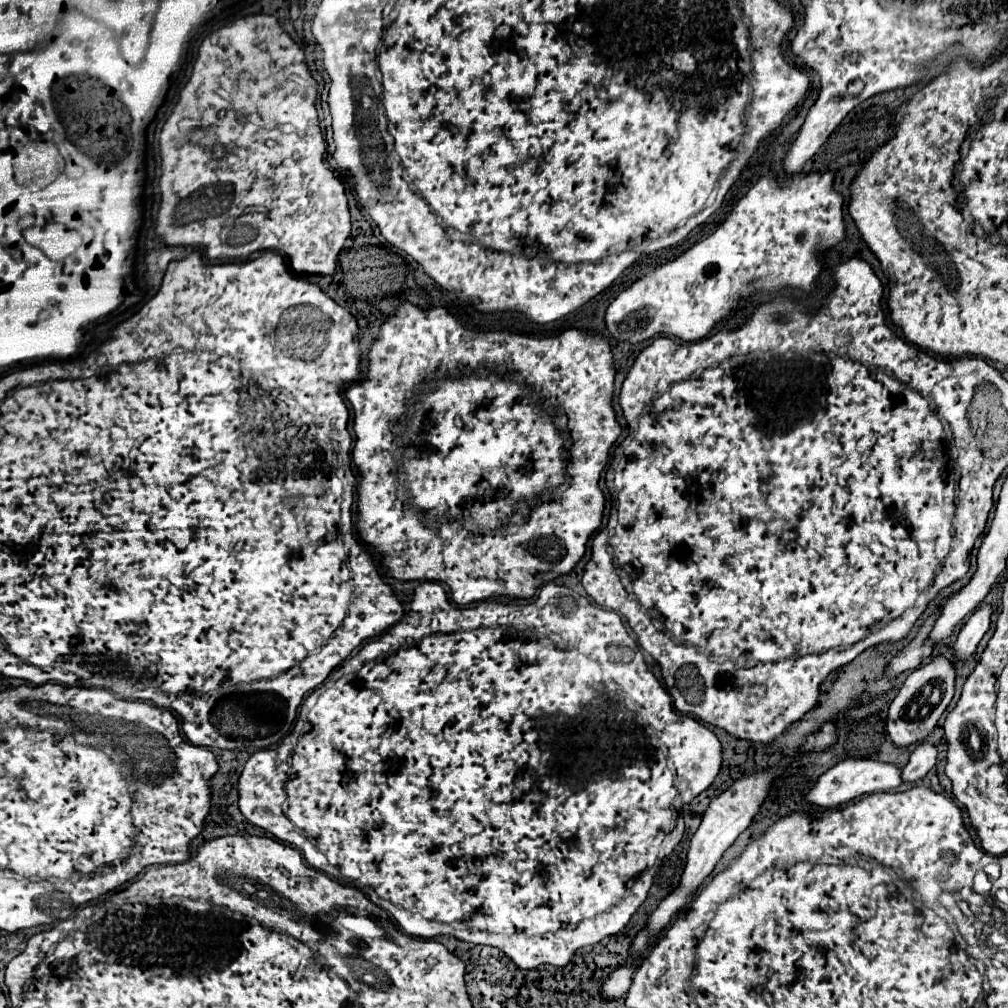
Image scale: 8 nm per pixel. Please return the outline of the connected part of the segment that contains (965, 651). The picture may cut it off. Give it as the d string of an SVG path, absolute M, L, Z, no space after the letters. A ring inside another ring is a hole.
M979 607L969 621L963 625L963 629L959 631L959 637L953 645L953 657L955 659L969 659L975 655L979 641L983 639L983 635L989 629L989 617L991 617L991 607Z

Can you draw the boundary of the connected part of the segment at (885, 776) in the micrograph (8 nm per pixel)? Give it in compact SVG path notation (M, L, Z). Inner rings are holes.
M845 759L825 771L817 783L803 795L805 803L823 807L823 809L833 809L839 807L847 801L853 801L865 793L879 793L879 791L891 791L901 785L901 769L897 769L891 763L879 763L871 759Z

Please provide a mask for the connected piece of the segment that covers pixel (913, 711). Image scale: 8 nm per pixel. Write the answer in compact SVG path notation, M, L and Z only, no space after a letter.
M937 657L927 665L921 665L909 673L897 697L889 705L887 715L887 733L895 747L911 747L927 741L931 731L935 729L939 717L947 709L955 691L955 669L949 659Z

